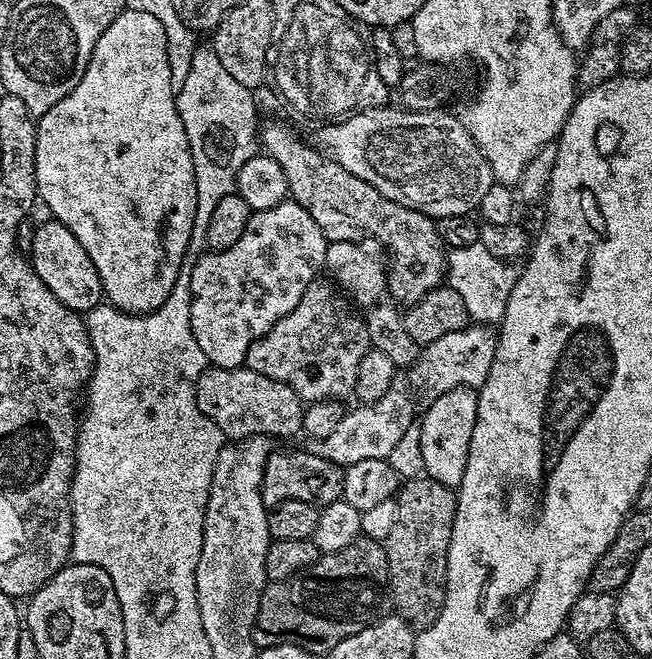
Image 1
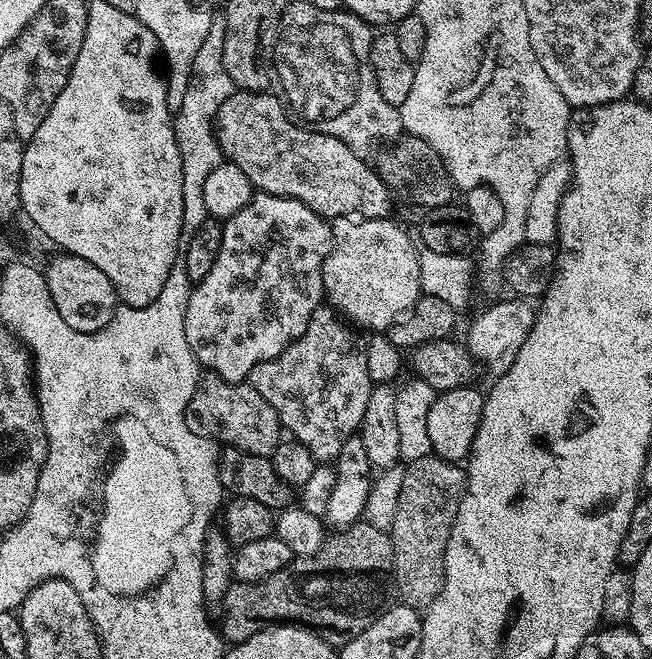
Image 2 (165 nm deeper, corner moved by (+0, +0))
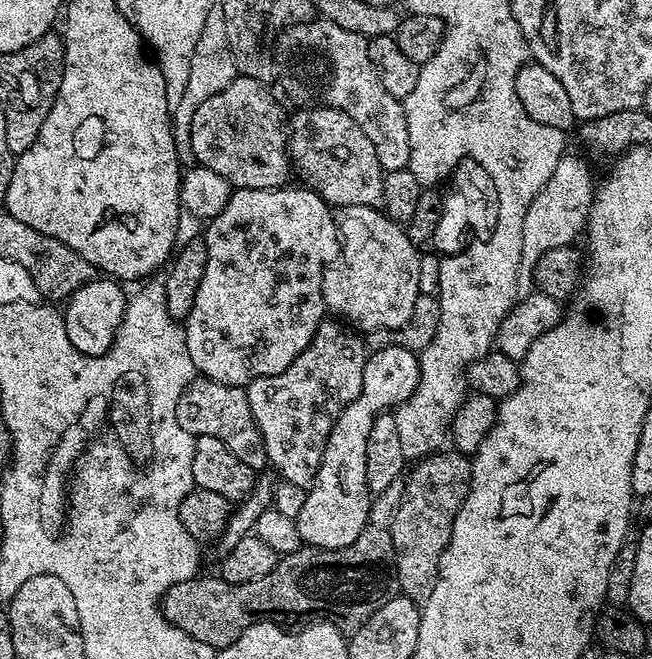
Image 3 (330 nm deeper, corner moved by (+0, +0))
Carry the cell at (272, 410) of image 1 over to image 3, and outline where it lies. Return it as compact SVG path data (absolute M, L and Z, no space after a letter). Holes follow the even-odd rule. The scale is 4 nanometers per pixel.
M207 378L193 379L186 386L182 398L178 398L178 426L191 436L209 436L218 438L234 454L234 458L242 458L246 466L260 470L268 464L268 455L262 442L262 434L258 430L258 422L254 422L254 414L250 410L248 393L243 387L234 384L223 384Z

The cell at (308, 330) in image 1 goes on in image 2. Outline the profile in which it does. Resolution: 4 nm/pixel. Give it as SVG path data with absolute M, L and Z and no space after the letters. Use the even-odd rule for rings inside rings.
M321 306L314 310L310 318L310 326L306 326L306 334L302 334L278 358L270 358L266 362L258 362L254 370L250 370L247 383L252 385L274 410L280 419L281 429L293 441L309 450L317 462L332 462L340 455L342 446L354 435L357 435L362 414L366 414L366 402L370 402L373 382L370 370L366 370L366 340L360 337L355 327L343 324L345 321L331 307Z

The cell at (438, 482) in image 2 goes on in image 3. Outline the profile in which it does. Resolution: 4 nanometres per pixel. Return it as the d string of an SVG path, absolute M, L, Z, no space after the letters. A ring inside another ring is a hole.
M441 450L425 456L404 480L402 502L392 519L391 534L396 555L396 583L399 591L423 606L434 594L440 573L440 559L450 542L454 518L464 504L472 481L472 461L465 453Z

